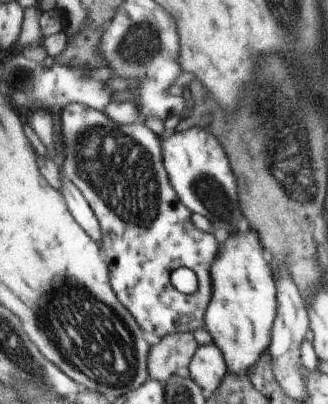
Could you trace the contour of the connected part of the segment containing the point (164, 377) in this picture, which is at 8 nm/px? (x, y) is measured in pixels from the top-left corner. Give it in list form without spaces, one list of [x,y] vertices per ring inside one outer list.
[[[190,332],[163,337],[157,345],[152,346],[148,360],[150,375],[165,383],[175,373],[188,371],[198,346],[195,336]]]

